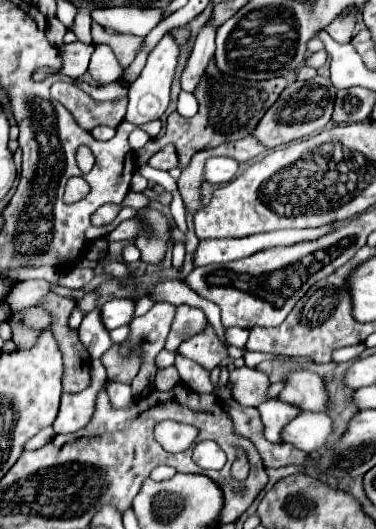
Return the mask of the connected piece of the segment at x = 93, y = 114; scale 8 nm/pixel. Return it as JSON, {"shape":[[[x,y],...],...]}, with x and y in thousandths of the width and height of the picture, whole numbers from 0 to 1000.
{"shape":[[[152,153],[136,164],[136,183],[157,195],[168,195],[205,233],[242,248],[258,236],[290,236],[290,240],[316,240],[316,233],[332,225],[338,210],[338,187],[311,187],[311,191],[285,191],[285,195],[258,195],[231,183],[205,161],[194,157],[162,157]]]}

